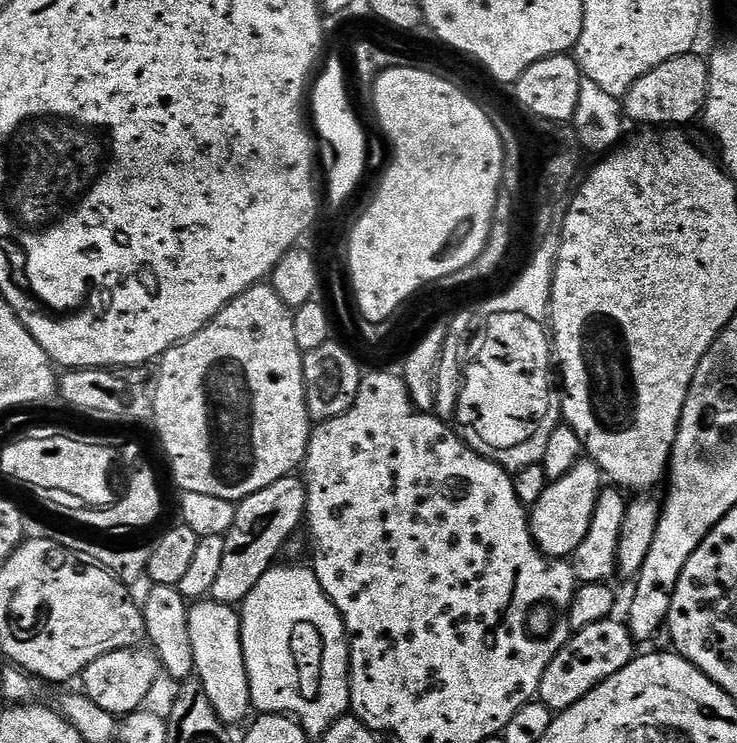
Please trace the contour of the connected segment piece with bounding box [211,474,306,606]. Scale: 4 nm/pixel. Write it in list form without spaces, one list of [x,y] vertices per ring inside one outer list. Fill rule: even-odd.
[[[293,474],[286,478],[278,478],[278,482],[273,482],[266,486],[266,490],[258,490],[258,494],[250,494],[245,500],[236,504],[234,522],[224,533],[226,542],[226,554],[222,558],[222,566],[218,573],[218,578],[214,582],[214,590],[211,599],[231,604],[233,606],[243,605],[244,599],[258,586],[258,582],[277,563],[276,555],[284,548],[284,543],[295,534],[301,531],[305,523],[304,511],[306,510],[306,486],[299,475]]]

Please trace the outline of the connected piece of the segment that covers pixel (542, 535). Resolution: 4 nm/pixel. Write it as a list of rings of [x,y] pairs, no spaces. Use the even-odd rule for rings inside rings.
[[[581,458],[565,476],[549,483],[542,498],[538,498],[538,502],[531,505],[528,518],[532,541],[542,555],[568,558],[574,550],[578,550],[582,538],[586,538],[586,530],[590,530],[601,487],[601,470],[593,460],[587,458]]]

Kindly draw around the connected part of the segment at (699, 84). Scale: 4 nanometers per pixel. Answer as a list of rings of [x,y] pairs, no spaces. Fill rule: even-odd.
[[[691,54],[670,58],[660,66],[655,66],[648,74],[638,78],[622,103],[624,115],[629,121],[640,126],[651,126],[656,130],[664,130],[669,126],[684,126],[692,119],[699,117],[704,111],[704,103],[708,100],[708,60]]]

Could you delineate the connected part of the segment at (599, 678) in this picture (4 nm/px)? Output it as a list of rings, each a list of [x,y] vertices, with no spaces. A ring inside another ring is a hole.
[[[616,619],[594,622],[594,626],[573,631],[562,650],[558,650],[558,654],[550,662],[550,666],[546,666],[546,674],[542,674],[538,700],[553,714],[565,712],[567,708],[574,706],[574,702],[590,694],[590,690],[606,682],[606,678],[618,674],[618,670],[622,670],[622,666],[629,664],[637,655],[638,644],[633,640],[627,623],[623,619]]]

